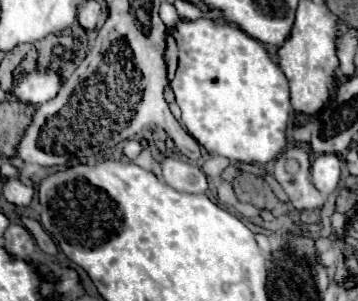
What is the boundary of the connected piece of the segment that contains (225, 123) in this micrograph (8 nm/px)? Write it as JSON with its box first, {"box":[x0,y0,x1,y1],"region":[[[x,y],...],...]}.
{"box":[167,19,291,163],"region":[[[207,19],[179,21],[167,31],[167,75],[181,109],[183,127],[213,155],[227,157],[235,163],[269,163],[287,145],[287,123],[291,115],[289,81],[275,65],[265,47],[253,41],[239,27],[215,27]]]}

